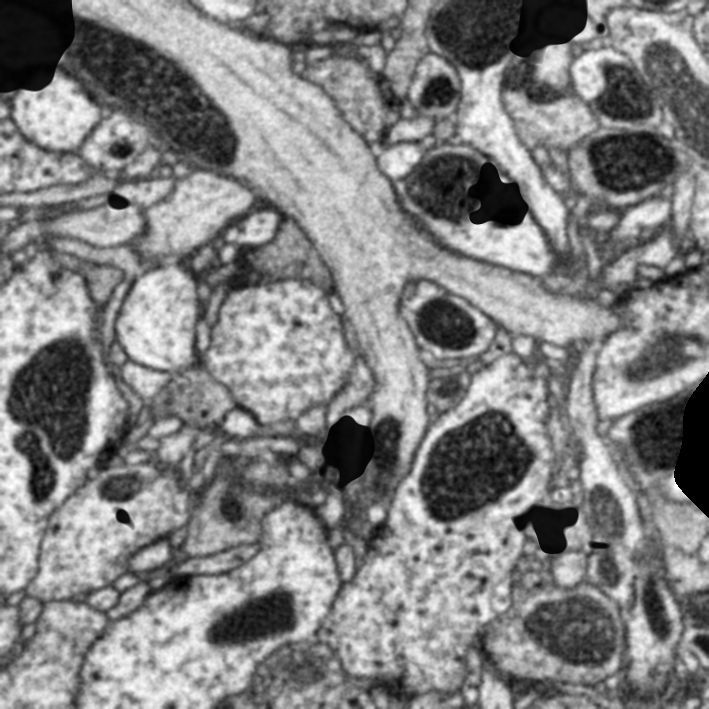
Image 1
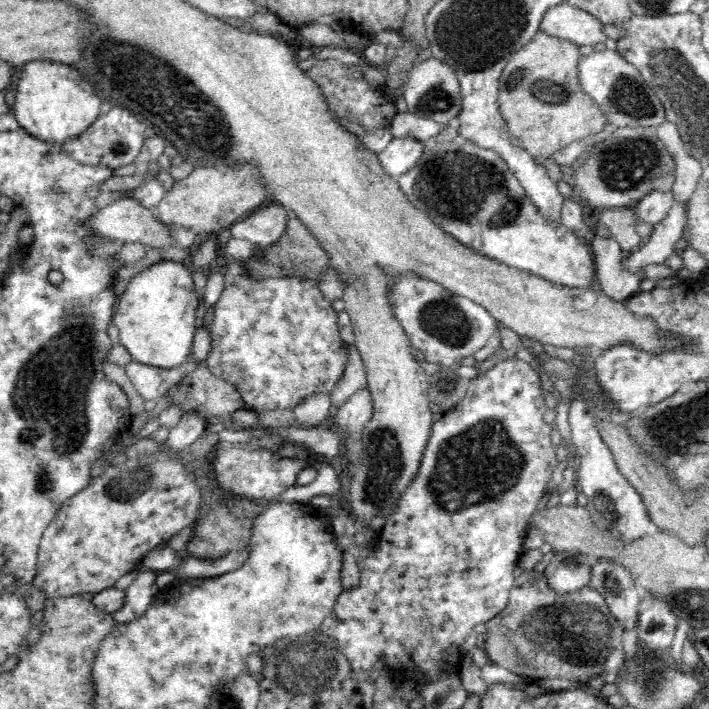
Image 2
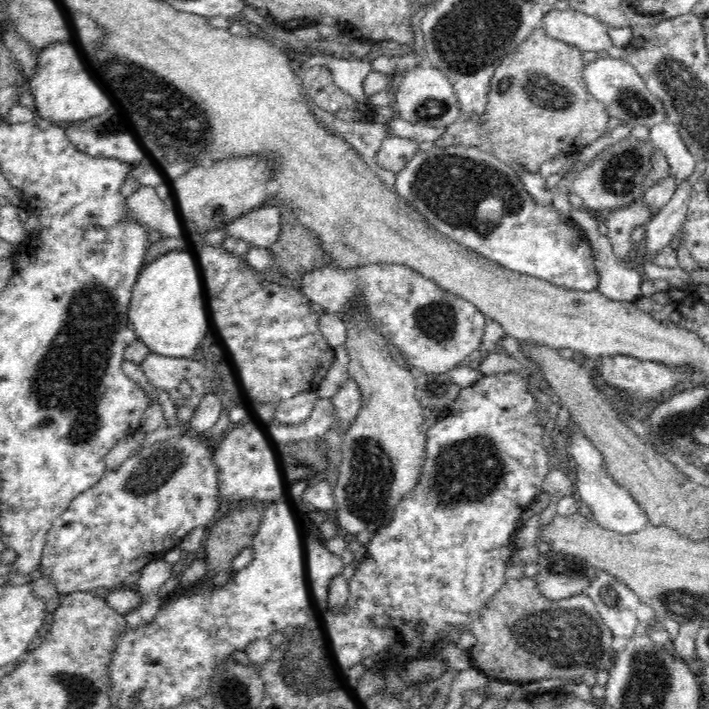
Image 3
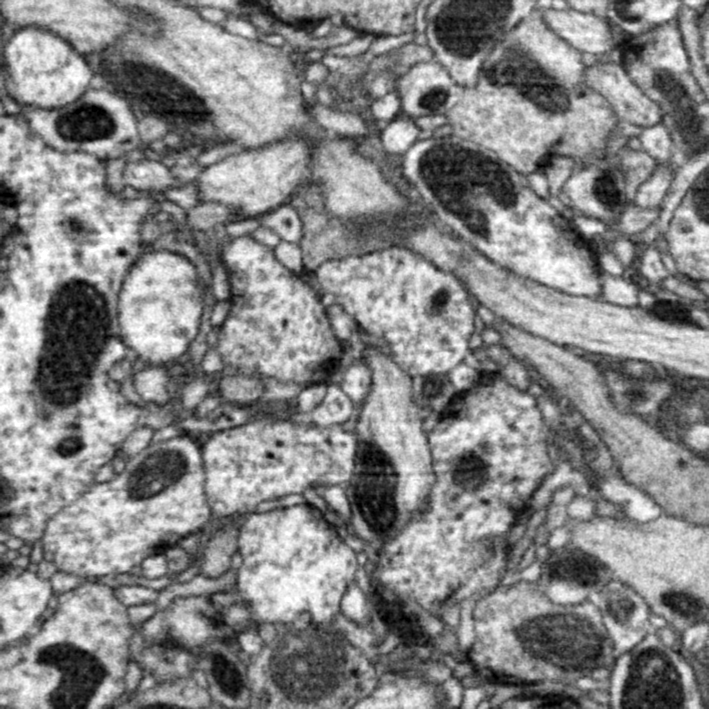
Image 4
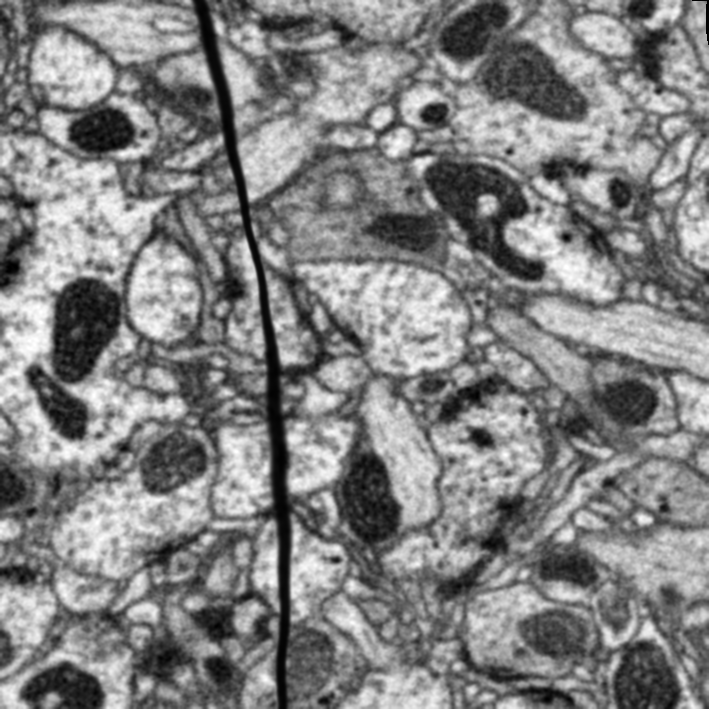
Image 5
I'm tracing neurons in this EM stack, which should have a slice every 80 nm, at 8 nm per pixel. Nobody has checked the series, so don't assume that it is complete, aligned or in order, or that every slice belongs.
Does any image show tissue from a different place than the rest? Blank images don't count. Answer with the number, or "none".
none

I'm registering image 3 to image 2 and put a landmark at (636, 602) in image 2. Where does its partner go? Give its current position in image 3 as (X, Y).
(631, 604)

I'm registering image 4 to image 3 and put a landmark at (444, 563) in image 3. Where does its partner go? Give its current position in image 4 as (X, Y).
(446, 564)

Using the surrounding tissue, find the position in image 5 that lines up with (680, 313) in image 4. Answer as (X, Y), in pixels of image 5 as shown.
(684, 306)

